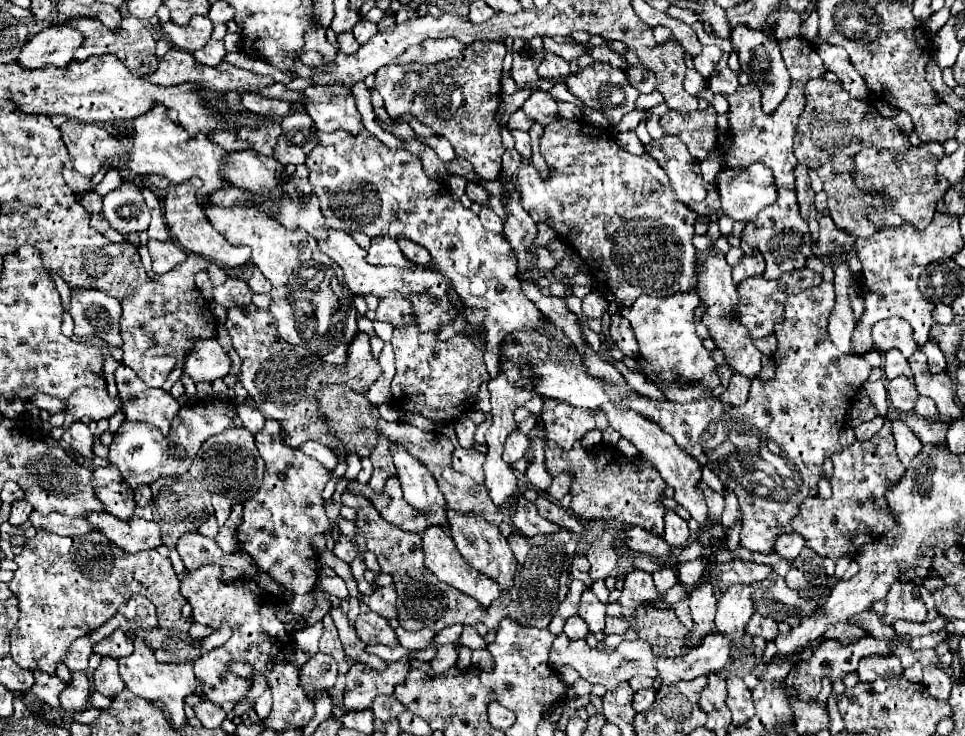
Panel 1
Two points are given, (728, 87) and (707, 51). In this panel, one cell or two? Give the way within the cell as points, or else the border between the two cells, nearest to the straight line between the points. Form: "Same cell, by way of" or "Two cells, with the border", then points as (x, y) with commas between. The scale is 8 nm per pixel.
Two cells, with the border (708, 80), (710, 79), (710, 76), (712, 75), (712, 72), (714, 71), (716, 64), (718, 64), (720, 58), (723, 56), (723, 53)

